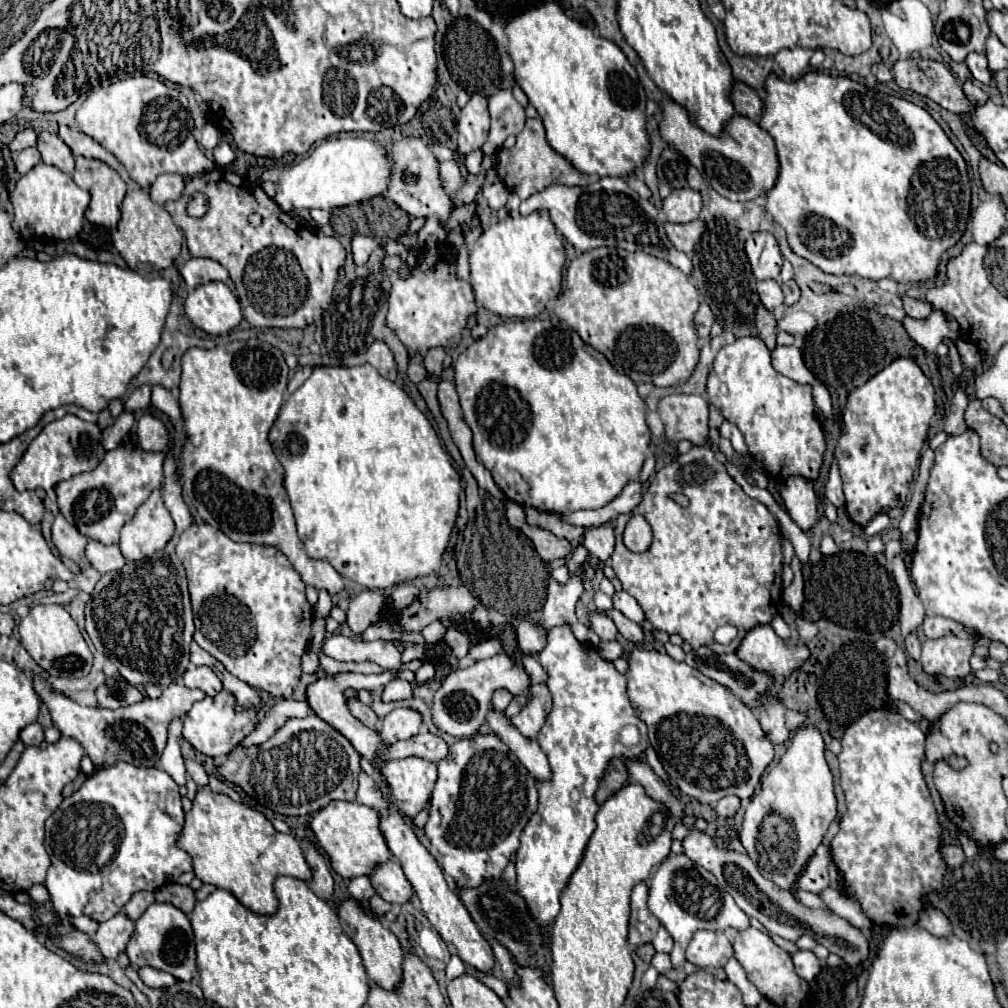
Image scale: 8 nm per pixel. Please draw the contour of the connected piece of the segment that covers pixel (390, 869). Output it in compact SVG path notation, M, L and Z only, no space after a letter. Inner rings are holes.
M389 860L377 866L377 870L371 874L371 880L377 894L389 904L405 904L413 896L413 888L397 860Z

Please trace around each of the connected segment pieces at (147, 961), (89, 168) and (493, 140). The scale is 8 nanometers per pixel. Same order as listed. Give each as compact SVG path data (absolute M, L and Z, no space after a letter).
M153 902L147 912L135 922L135 932L127 944L127 956L133 966L153 966L163 972L173 974L177 980L189 982L197 976L195 966L195 942L193 942L193 930L189 924L189 918L167 902Z
M77 156L75 158L73 180L79 188L89 190L91 202L85 210L85 218L93 224L115 228L121 212L119 206L125 198L125 182L123 178L105 162L95 158Z
M499 90L489 98L491 130L483 154L497 154L509 134L519 134L525 124L525 108L513 98L511 90Z

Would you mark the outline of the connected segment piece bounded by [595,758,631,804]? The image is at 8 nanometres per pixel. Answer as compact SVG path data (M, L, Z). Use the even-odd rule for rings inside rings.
M615 758L611 760L609 768L607 768L607 774L595 794L595 800L597 804L603 804L607 798L611 798L615 792L619 792L623 786L627 786L631 780L629 780L629 772L627 772L627 766L621 758Z

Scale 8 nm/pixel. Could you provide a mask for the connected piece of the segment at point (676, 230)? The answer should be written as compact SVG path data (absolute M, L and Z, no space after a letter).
M701 220L689 222L689 224L665 224L665 232L669 236L669 240L673 242L673 246L681 252L691 254L695 250L695 244L699 244L701 234L703 234L705 224Z

